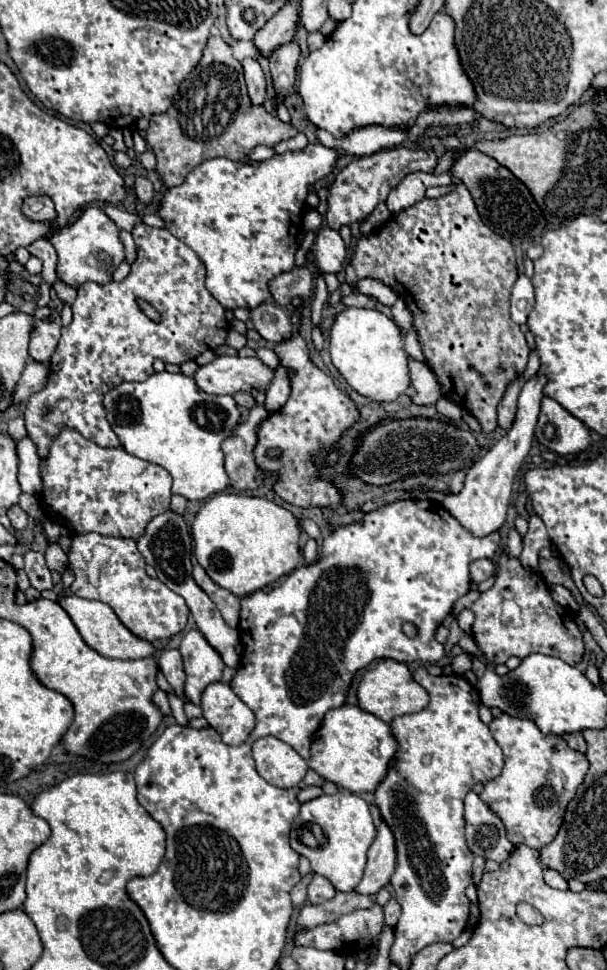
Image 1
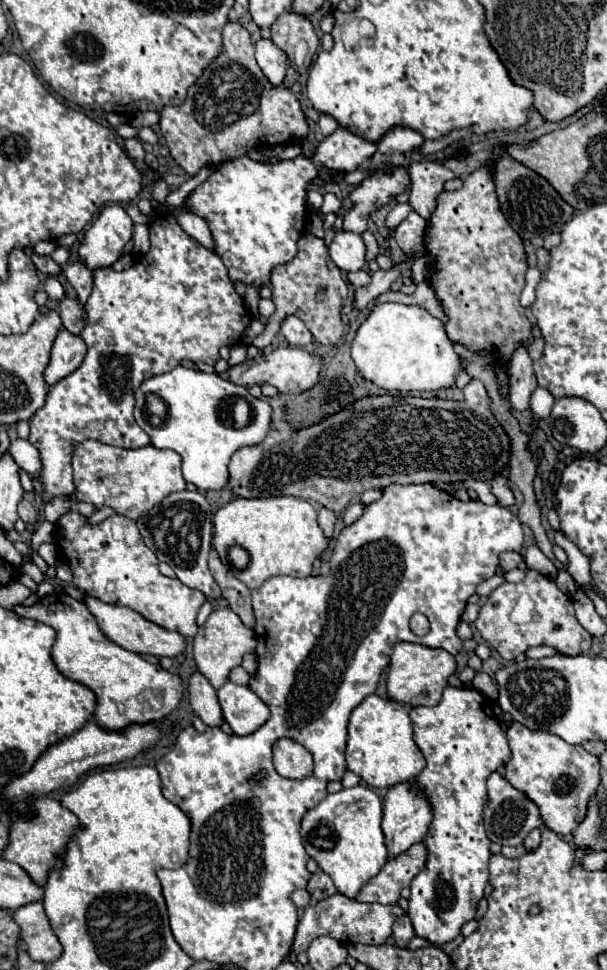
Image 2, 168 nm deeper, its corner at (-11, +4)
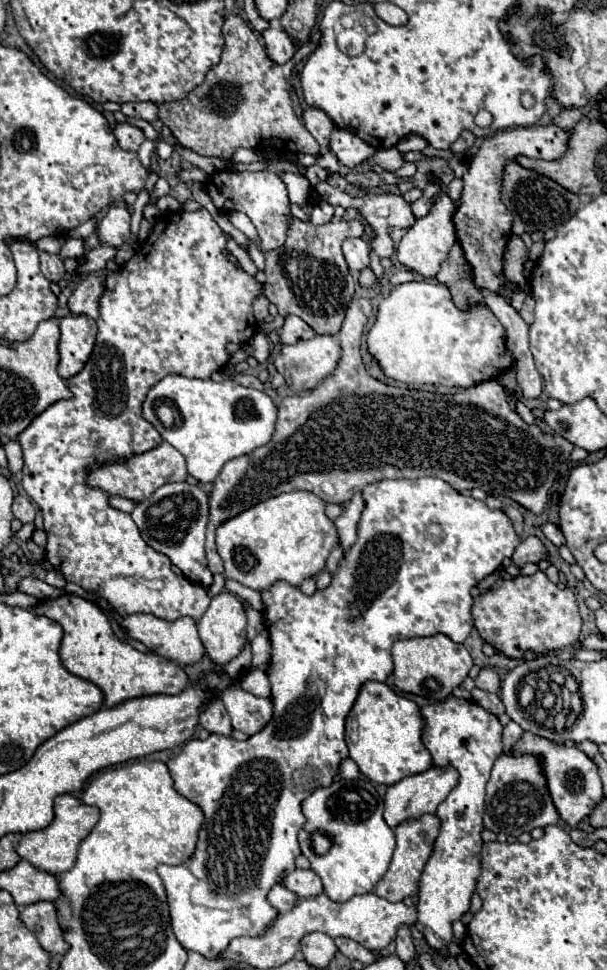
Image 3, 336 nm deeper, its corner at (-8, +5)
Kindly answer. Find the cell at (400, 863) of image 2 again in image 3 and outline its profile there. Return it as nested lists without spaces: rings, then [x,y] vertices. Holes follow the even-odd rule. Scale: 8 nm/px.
[[[424,814],[418,820],[406,820],[402,822],[398,828],[394,828],[396,834],[396,850],[394,850],[394,858],[390,862],[388,872],[384,874],[384,878],[374,886],[374,894],[390,900],[390,902],[402,902],[406,896],[416,894],[418,888],[418,880],[422,874],[422,868],[426,864],[426,860],[432,854],[432,844],[438,836],[440,830],[440,820],[436,818],[436,814]]]

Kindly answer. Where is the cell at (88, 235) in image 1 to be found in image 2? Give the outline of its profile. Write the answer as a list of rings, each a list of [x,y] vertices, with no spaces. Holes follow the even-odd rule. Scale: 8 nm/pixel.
[[[107,205],[91,229],[85,233],[79,255],[89,269],[111,267],[133,237],[133,221],[121,205]]]

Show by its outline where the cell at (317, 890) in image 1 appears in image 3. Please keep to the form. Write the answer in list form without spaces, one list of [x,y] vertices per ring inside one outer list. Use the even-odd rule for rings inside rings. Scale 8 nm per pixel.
[[[292,870],[290,874],[284,876],[284,882],[282,882],[288,890],[292,890],[298,898],[312,898],[312,896],[318,896],[324,892],[322,888],[322,882],[320,882],[320,876],[312,870]]]

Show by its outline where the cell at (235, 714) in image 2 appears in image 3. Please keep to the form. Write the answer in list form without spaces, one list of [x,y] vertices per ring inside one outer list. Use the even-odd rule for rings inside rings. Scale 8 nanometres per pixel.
[[[234,682],[224,688],[222,702],[230,714],[232,728],[248,736],[256,734],[272,718],[272,702],[268,698],[248,694]]]

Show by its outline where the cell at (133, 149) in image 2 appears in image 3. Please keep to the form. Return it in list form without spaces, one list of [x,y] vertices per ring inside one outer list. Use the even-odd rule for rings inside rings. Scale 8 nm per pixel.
[[[116,124],[114,136],[124,150],[132,150],[132,152],[136,152],[140,148],[140,144],[146,140],[142,130],[136,126],[130,126],[130,124]]]

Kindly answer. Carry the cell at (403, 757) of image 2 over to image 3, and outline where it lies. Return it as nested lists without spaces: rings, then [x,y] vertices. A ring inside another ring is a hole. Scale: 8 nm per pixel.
[[[366,682],[346,718],[346,744],[360,772],[376,784],[396,784],[406,776],[432,766],[432,756],[422,742],[424,722],[418,706],[390,690],[384,682]]]

